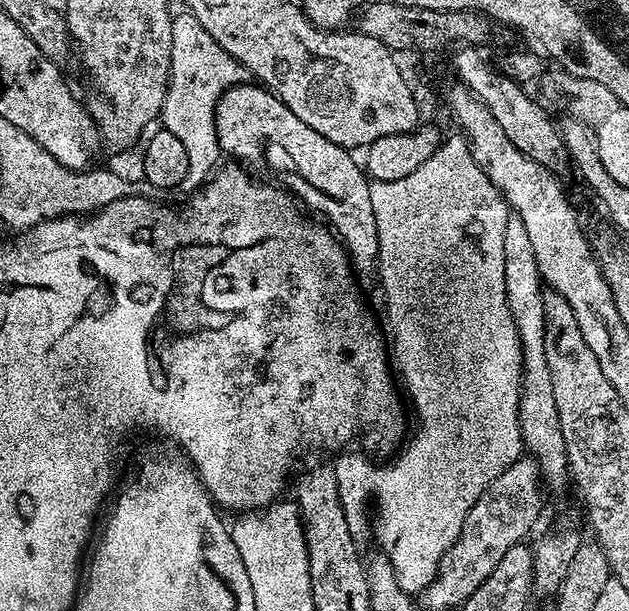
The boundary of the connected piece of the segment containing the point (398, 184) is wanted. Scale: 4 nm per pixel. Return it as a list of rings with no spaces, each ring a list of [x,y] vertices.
[[[454,137],[448,142],[447,139],[440,141],[437,152],[433,152],[433,156],[429,156],[429,160],[421,164],[421,168],[409,172],[405,180],[372,181],[369,188],[369,197],[373,199],[373,217],[377,220],[379,241],[377,275],[379,274],[379,282],[383,285],[383,298],[387,301],[385,330],[389,335],[389,354],[393,359],[394,369],[395,366],[399,369],[399,374],[403,377],[403,386],[407,389],[412,404],[415,405],[415,414],[419,417],[419,431],[402,443],[403,451],[396,456],[395,463],[388,470],[377,471],[375,478],[367,478],[367,466],[359,454],[340,453],[338,455],[340,458],[334,459],[333,462],[339,499],[352,534],[362,536],[366,532],[367,509],[370,508],[371,502],[375,502],[375,538],[387,549],[385,554],[395,570],[397,580],[403,590],[408,592],[421,592],[437,577],[439,561],[459,539],[459,533],[463,530],[465,520],[469,516],[469,508],[477,504],[481,492],[489,488],[489,484],[493,484],[493,480],[497,480],[501,472],[508,470],[525,454],[523,433],[519,427],[519,396],[523,393],[523,345],[519,339],[515,317],[511,314],[507,303],[505,290],[505,224],[509,207],[498,188],[489,180],[489,176],[485,176],[485,172],[480,170],[476,162],[472,162],[471,149],[467,147],[466,138]]]

